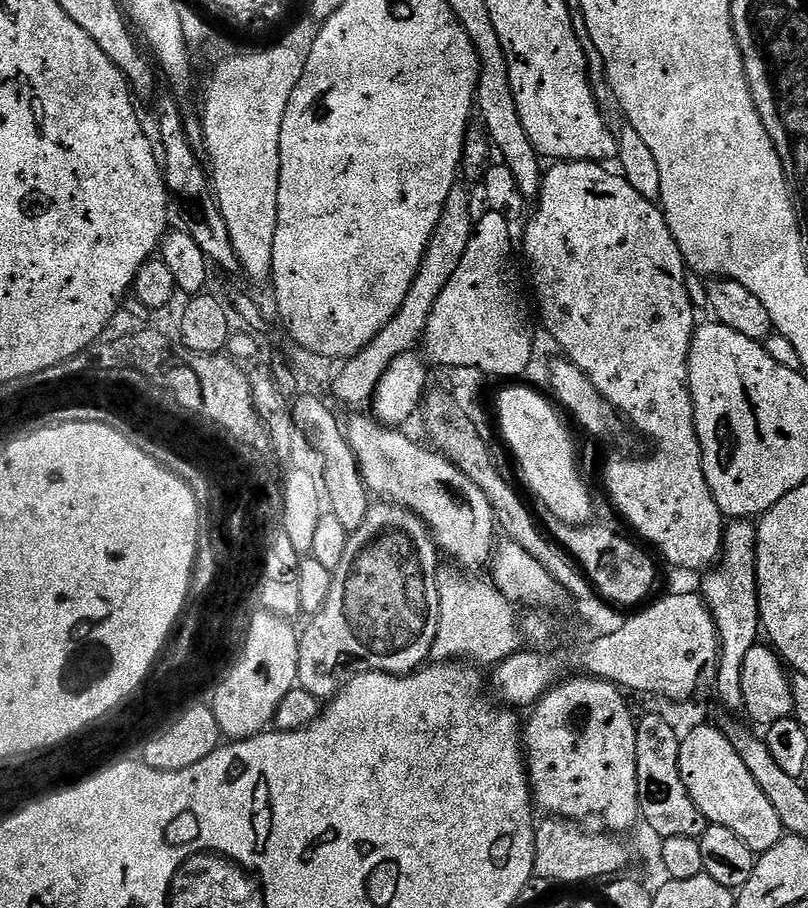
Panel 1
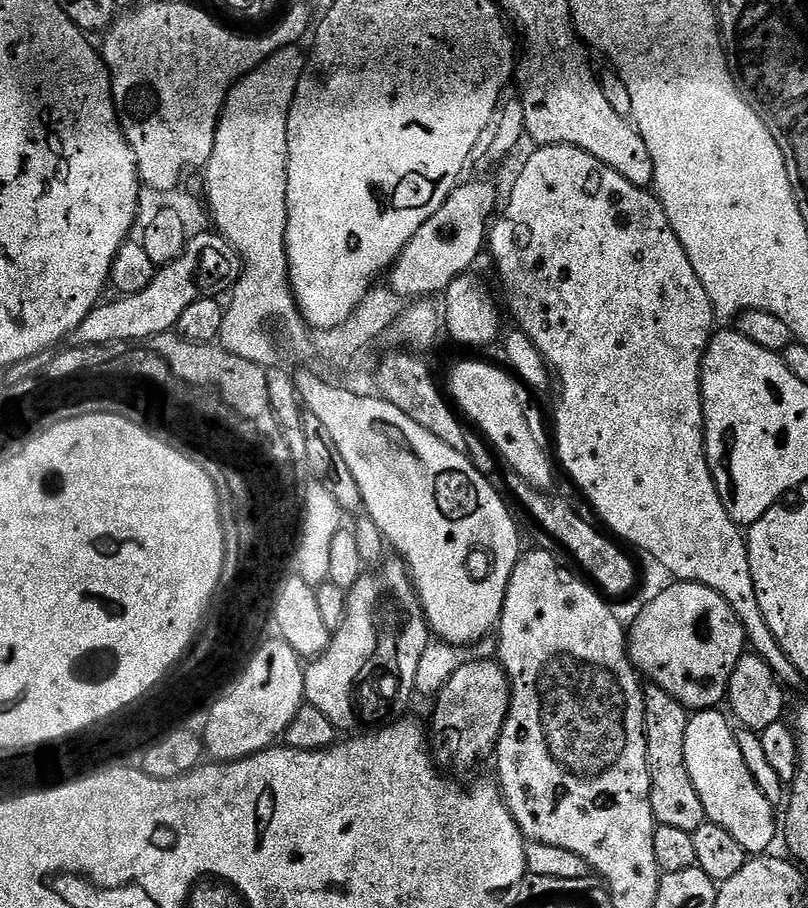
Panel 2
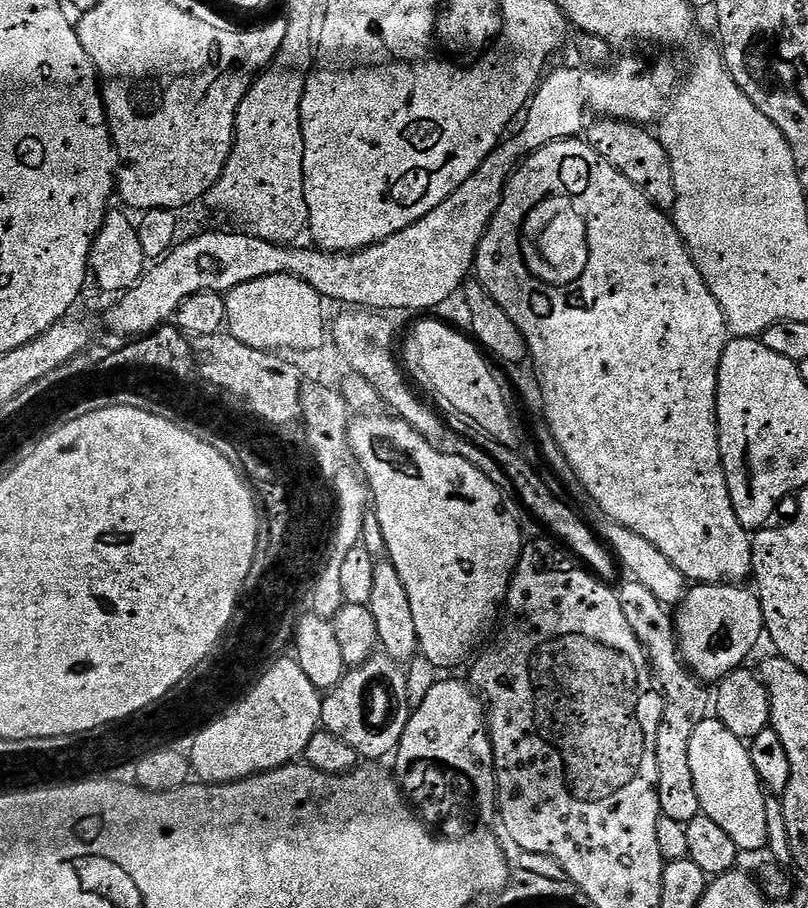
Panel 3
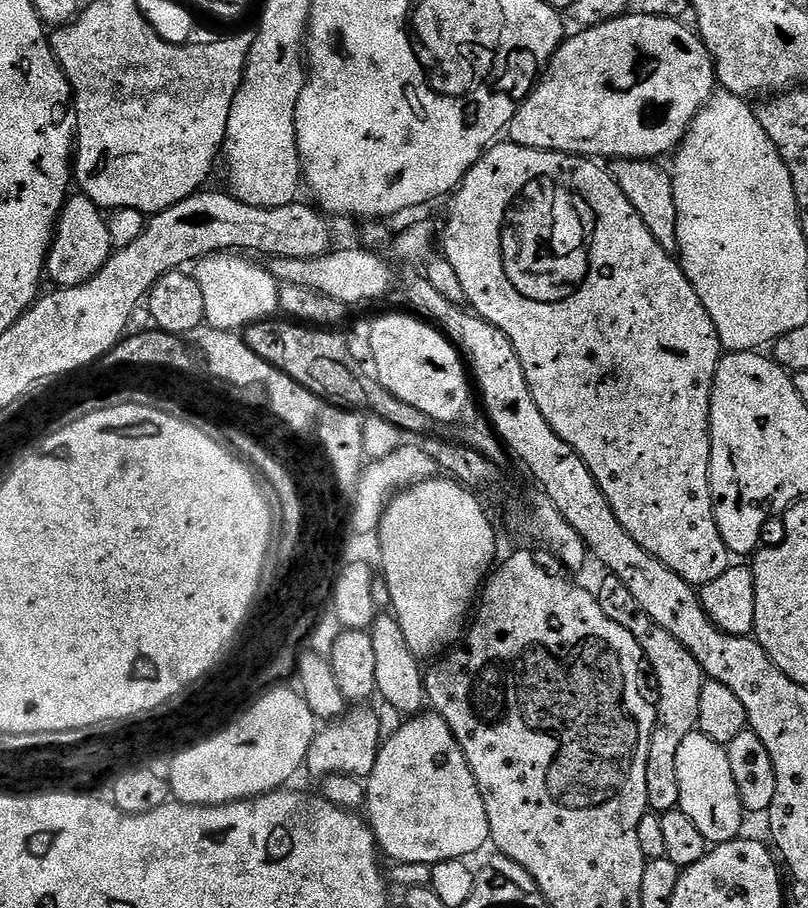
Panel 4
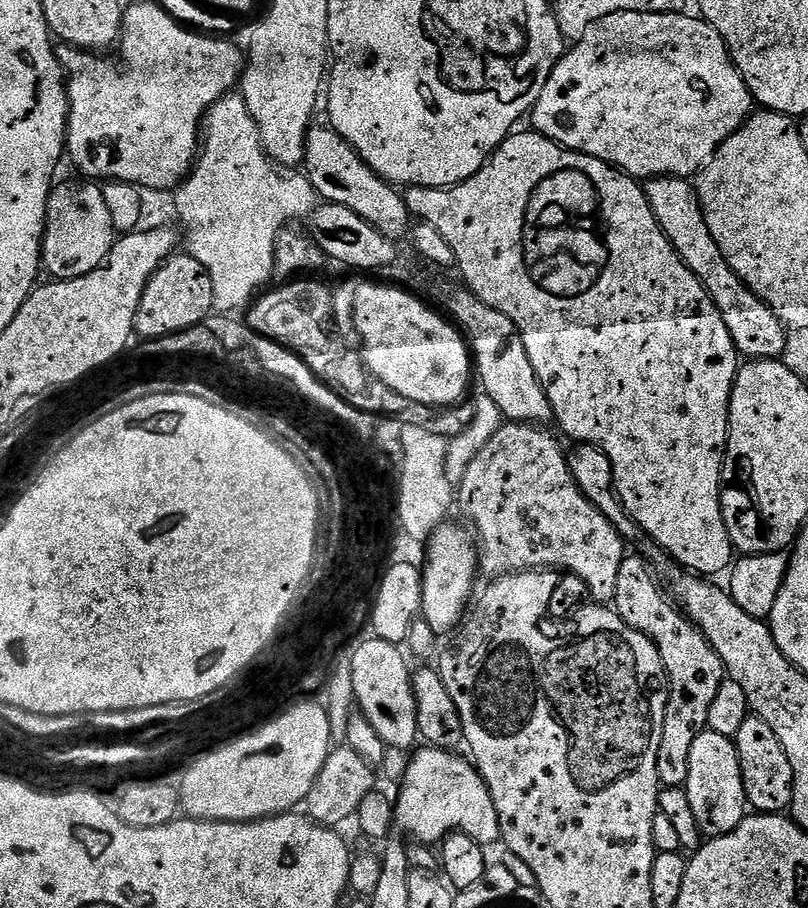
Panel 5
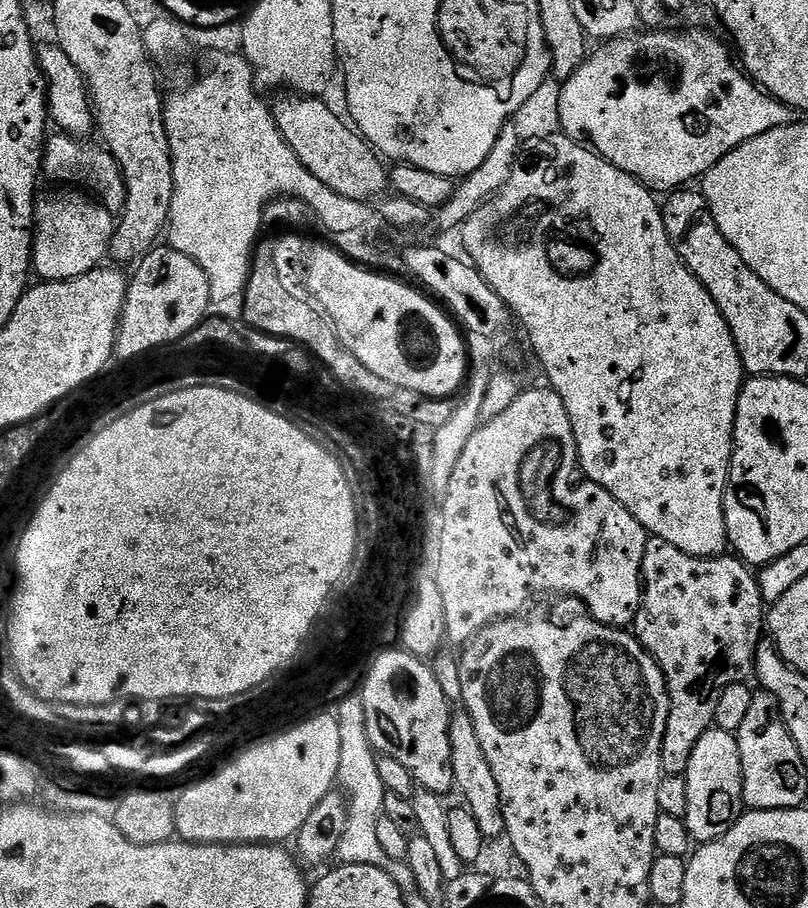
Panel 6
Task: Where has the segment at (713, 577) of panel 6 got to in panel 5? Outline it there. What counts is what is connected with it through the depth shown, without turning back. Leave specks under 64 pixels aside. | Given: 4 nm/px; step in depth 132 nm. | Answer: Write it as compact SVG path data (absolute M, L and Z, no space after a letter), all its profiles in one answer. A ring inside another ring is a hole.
M625 555L618 572L618 590L614 601L614 611L634 630L638 630L646 638L654 642L658 654L664 663L664 671L668 678L670 691L668 693L668 709L664 715L662 726L662 742L658 746L658 778L665 788L684 788L690 774L690 749L694 746L694 738L708 727L710 706L718 695L718 686L726 679L726 669L722 658L714 650L708 639L698 630L695 624L684 615L675 600L666 591L654 573L648 569L648 564L640 556Z

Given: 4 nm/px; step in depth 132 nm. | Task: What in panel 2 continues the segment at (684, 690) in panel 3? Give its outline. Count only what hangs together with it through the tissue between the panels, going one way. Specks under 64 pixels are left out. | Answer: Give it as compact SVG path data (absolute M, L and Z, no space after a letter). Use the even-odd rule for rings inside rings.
M655 686L644 693L644 725L646 726L646 758L650 770L650 806L659 826L674 826L693 832L706 823L702 798L690 782L686 770L686 726L689 709L682 707L666 690Z

